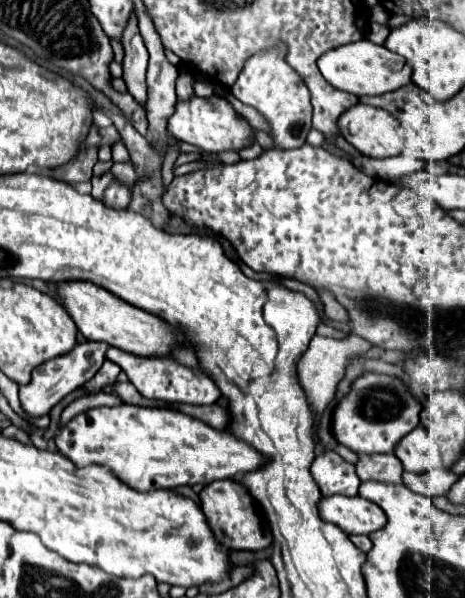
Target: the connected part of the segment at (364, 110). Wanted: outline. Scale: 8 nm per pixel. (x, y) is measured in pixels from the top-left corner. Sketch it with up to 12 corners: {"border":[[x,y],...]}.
{"border":[[355,104],[341,136],[363,156],[397,156],[403,128],[381,108]]}

